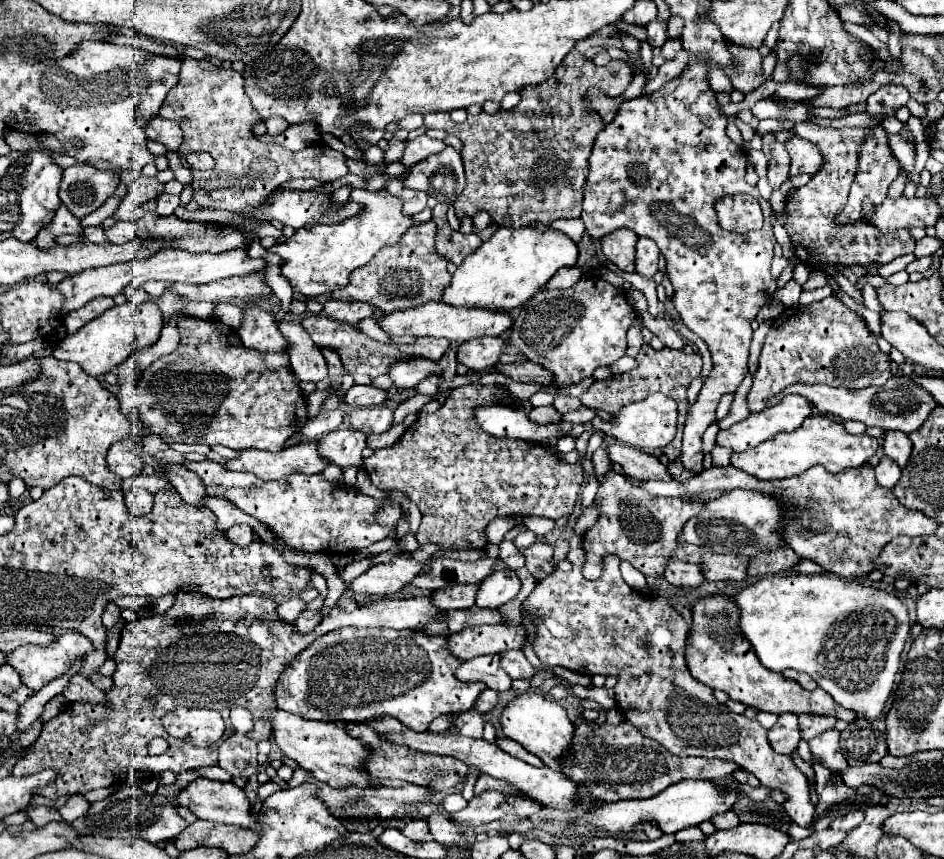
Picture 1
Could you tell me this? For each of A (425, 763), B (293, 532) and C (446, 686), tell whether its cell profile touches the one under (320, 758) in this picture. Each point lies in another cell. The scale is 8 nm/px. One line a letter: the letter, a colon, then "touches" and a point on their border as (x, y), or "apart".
A: touches (364, 744)
B: apart
C: touches (308, 719)

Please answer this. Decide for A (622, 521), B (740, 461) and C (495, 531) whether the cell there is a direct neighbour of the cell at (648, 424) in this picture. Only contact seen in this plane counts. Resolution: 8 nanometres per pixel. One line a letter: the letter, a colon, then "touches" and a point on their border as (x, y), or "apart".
A: apart
B: apart
C: apart

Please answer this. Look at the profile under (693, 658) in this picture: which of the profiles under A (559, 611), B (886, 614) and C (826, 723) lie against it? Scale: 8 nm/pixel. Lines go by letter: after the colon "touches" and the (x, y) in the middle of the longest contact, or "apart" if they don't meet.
A: touches (687, 666)
B: touches (749, 640)
C: touches (818, 714)

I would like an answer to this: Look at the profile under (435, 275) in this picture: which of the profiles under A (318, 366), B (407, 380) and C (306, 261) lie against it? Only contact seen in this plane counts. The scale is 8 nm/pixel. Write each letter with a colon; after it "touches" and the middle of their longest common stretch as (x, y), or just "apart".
A: apart
B: apart
C: touches (371, 259)

